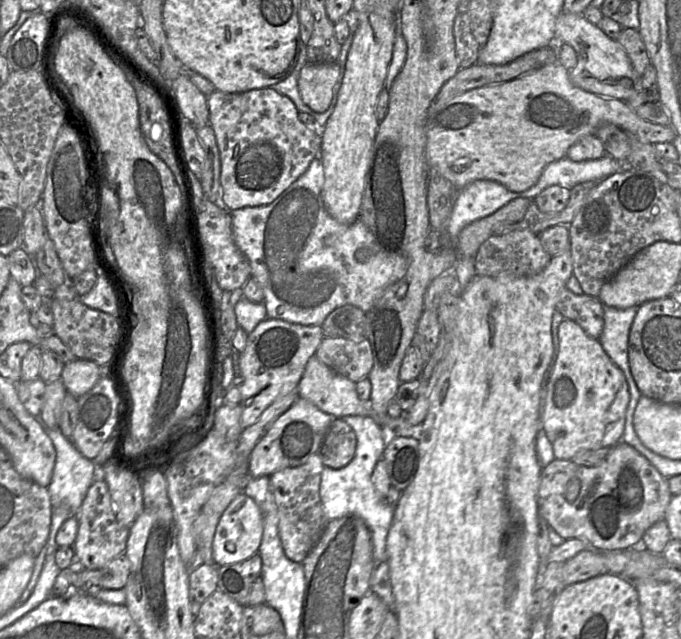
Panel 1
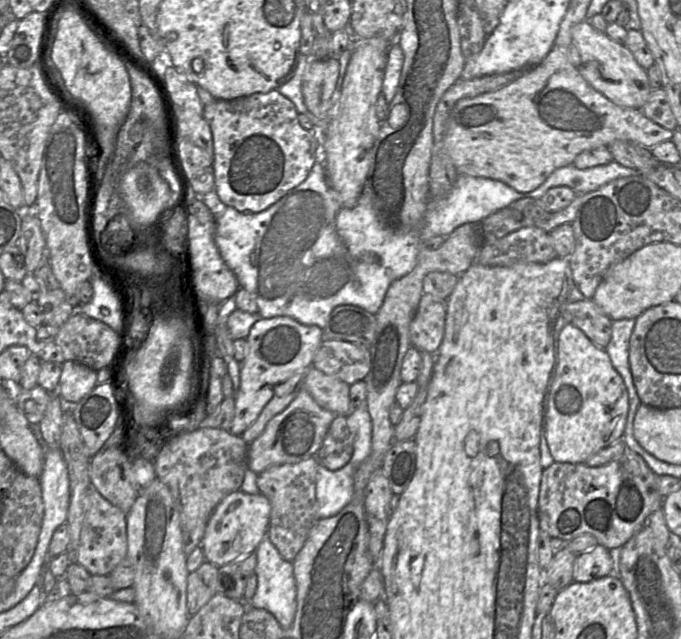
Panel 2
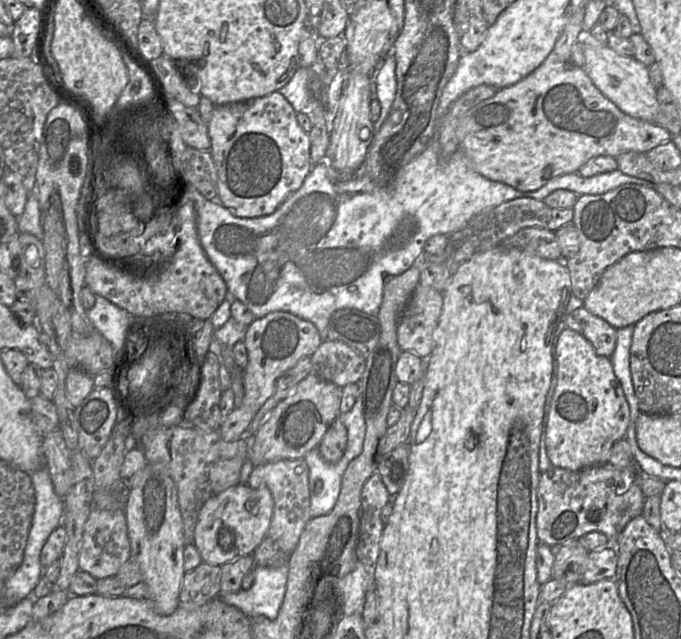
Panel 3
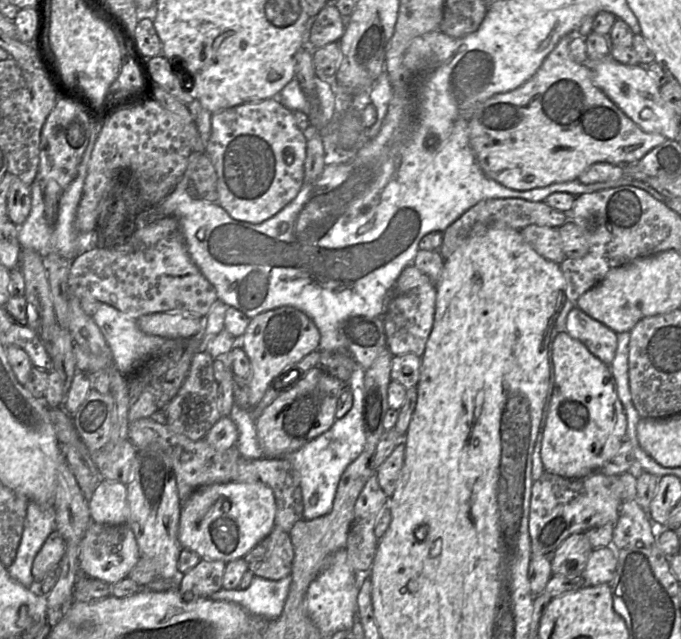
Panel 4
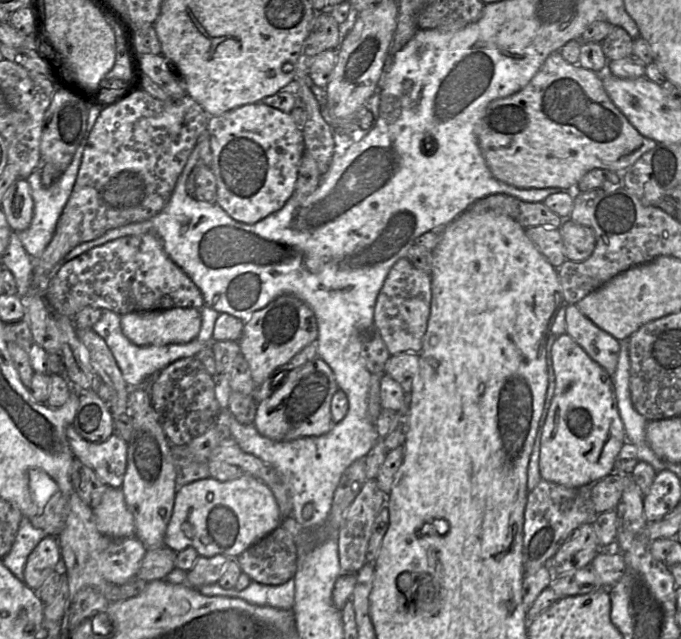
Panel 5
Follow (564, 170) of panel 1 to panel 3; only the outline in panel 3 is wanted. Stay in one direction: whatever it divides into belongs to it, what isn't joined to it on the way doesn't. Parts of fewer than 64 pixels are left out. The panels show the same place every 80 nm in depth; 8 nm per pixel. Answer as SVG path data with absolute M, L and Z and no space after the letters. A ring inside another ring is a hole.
M619 169L612 172L597 174L584 178L579 173L565 174L552 179L540 189L532 192L519 191L518 198L543 200L552 192L564 189L572 191L577 196L600 195L624 184L639 184L652 189L652 184L644 179L622 173Z

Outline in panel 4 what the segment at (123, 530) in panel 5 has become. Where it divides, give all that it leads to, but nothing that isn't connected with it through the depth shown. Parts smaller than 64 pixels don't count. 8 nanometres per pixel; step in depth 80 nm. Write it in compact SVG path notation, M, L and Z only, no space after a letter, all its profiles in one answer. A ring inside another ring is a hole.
M103 480L89 501L92 521L108 525L129 525L127 485Z

